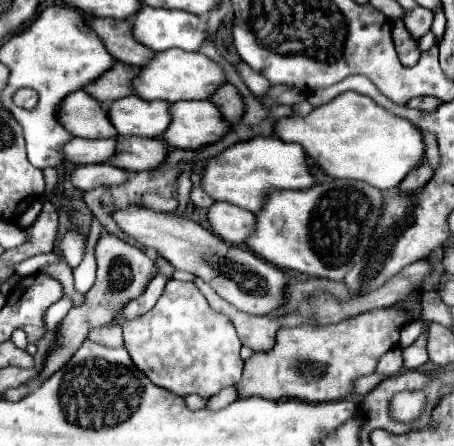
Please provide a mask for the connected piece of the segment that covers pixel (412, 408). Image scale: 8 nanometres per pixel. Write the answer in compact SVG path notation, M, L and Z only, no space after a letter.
M400 392L390 400L390 412L396 422L412 422L418 420L420 412L426 404L426 392Z

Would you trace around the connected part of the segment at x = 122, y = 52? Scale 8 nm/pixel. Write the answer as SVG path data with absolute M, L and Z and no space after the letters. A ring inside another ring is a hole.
M90 18L88 26L96 36L100 36L102 44L106 44L106 50L124 64L132 66L144 66L154 52L142 44L138 44L132 38L132 26L128 20L112 20L112 18ZM142 62L142 64L136 64Z

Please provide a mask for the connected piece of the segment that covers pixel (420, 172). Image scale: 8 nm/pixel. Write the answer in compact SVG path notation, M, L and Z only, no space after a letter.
M424 158L402 182L400 182L400 192L414 192L418 188L422 188L430 178L432 178L432 168L430 162Z

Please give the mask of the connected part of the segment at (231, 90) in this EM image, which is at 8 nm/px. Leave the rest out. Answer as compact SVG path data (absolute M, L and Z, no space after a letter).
M226 82L220 84L220 88L216 88L216 92L208 100L220 110L220 114L226 122L236 124L240 120L244 104L242 104L238 90L232 84L226 84Z

